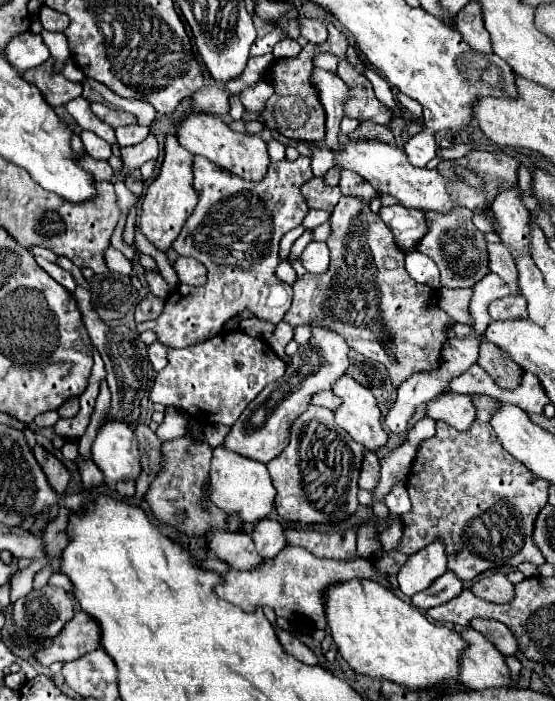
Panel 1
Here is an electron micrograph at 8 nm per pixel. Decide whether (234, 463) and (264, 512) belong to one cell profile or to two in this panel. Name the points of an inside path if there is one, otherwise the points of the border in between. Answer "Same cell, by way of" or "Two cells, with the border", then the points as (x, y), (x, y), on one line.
Same cell, by way of (259, 505)

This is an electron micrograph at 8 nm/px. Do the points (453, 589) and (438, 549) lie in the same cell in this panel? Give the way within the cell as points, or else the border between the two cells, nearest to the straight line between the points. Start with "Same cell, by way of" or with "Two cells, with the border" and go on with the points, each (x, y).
Two cells, with the border (410, 599), (414, 594), (429, 588), (429, 585), (432, 585), (440, 576), (443, 576), (448, 571)

